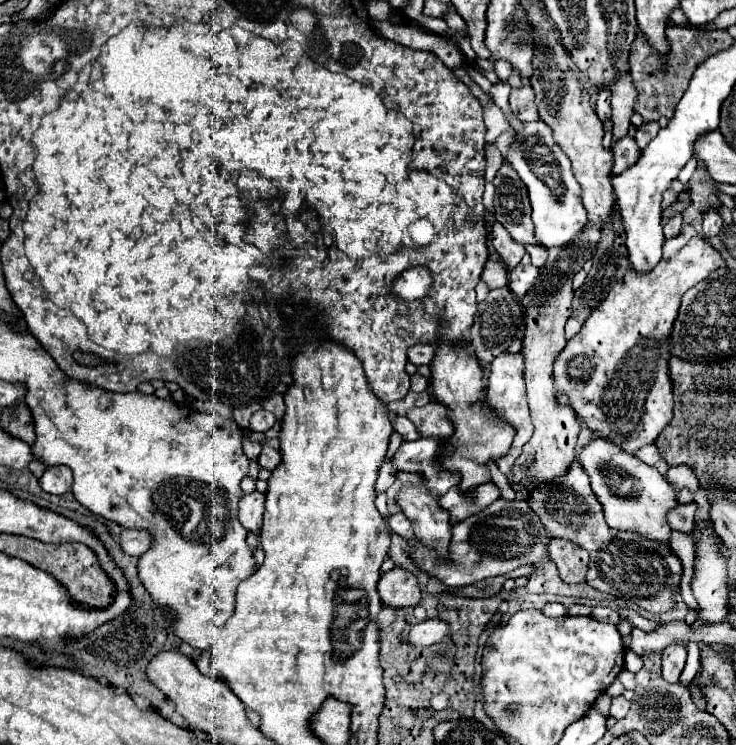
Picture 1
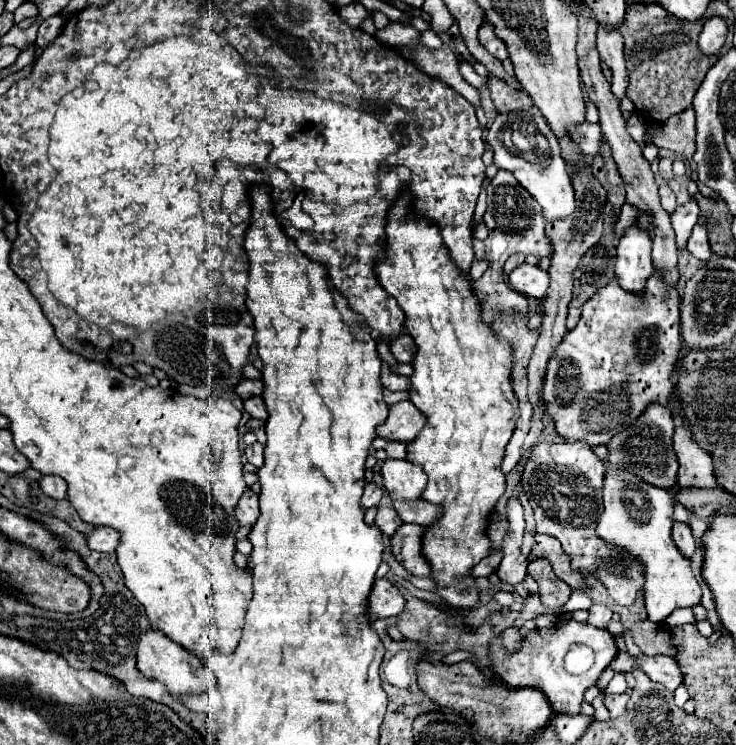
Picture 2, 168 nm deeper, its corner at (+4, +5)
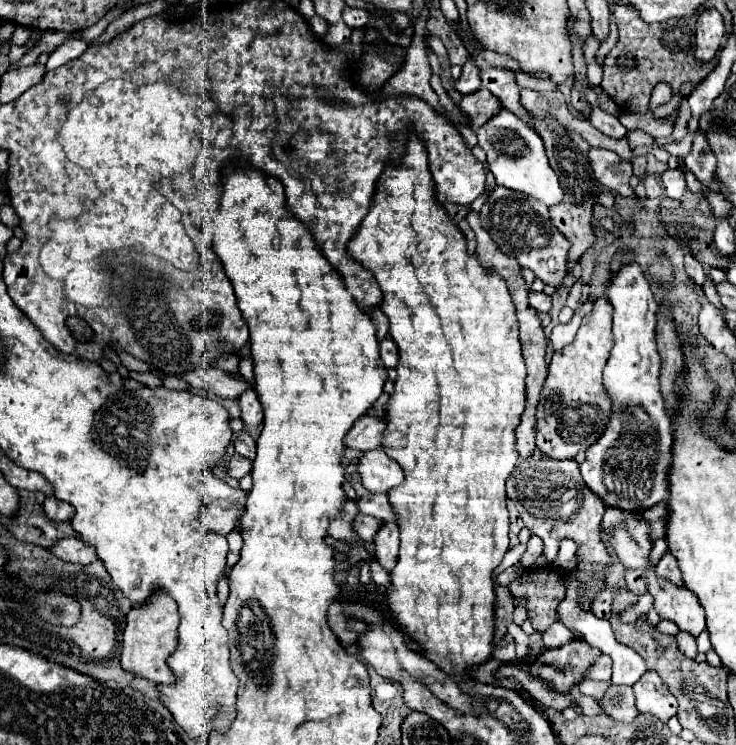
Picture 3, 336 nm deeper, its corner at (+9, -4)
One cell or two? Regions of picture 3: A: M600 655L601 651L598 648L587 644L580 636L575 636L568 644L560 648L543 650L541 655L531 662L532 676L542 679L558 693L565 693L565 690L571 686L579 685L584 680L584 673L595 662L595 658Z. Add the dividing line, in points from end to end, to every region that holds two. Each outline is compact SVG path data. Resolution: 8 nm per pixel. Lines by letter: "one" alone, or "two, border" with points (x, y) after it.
A: one

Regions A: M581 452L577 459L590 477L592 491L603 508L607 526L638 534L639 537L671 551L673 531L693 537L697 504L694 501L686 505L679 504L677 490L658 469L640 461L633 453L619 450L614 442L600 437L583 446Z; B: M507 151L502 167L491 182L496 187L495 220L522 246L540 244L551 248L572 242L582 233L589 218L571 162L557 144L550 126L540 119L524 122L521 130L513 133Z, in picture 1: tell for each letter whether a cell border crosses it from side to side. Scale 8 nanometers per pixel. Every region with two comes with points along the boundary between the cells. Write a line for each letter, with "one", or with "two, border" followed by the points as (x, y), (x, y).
A: two, border (679, 504), (666, 517), (672, 531)
B: two, border (503, 164), (505, 163), (514, 171), (526, 188), (534, 235), (539, 243)

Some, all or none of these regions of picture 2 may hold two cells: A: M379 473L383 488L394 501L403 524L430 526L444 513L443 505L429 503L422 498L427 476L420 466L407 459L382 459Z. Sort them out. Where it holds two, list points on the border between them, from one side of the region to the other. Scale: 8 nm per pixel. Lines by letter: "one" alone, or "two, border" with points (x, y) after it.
A: two, border (421, 499), (407, 501), (394, 502)

